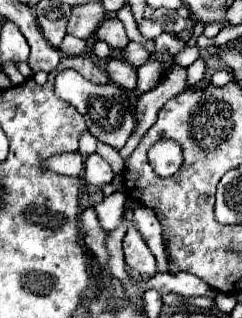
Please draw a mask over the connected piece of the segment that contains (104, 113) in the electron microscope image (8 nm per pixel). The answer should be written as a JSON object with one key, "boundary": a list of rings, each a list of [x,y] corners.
{"boundary":[[[63,70],[63,72],[59,72],[57,78],[55,78],[55,94],[57,94],[59,98],[71,102],[71,104],[77,108],[77,112],[83,114],[89,132],[91,132],[97,140],[101,140],[101,142],[117,148],[117,150],[121,150],[121,148],[125,146],[127,138],[129,138],[129,136],[133,134],[133,130],[135,130],[135,124],[137,124],[137,122],[135,122],[135,116],[131,114],[131,112],[133,112],[133,106],[131,106],[131,102],[129,102],[127,92],[125,92],[119,84],[109,82],[109,84],[105,84],[105,86],[99,86],[99,84],[93,84],[93,82],[85,80],[85,78],[83,78],[79,72],[75,72],[75,70]]]}

